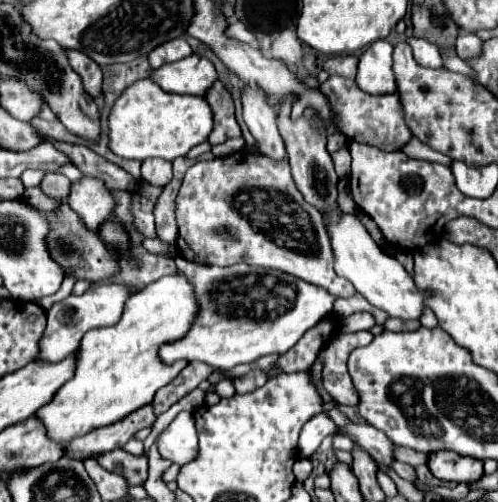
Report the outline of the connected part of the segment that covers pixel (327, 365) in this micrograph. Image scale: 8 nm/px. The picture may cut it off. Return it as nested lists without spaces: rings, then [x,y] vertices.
[[[354,332],[354,334],[336,334],[328,340],[328,344],[318,352],[318,360],[322,362],[322,386],[338,404],[356,406],[358,392],[348,376],[346,362],[350,352],[358,346],[366,346],[374,340],[372,332]]]

